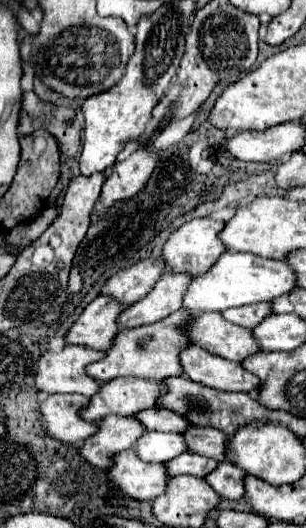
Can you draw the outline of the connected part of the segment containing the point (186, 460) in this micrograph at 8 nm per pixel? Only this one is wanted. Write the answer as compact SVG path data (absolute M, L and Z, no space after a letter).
M184 451L182 455L174 457L172 461L166 461L166 471L168 475L194 475L194 477L204 477L208 475L210 471L216 469L218 461L210 459L210 457L202 457L202 455L196 455L196 453L188 453Z

